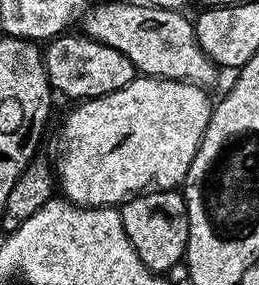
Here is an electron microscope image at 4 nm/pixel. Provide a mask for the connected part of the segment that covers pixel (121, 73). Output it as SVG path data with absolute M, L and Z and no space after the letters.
M86 34L56 36L46 45L43 64L47 67L47 77L52 89L63 96L72 96L72 101L82 102L96 96L108 96L133 82L136 78L135 67L121 50L105 46Z

